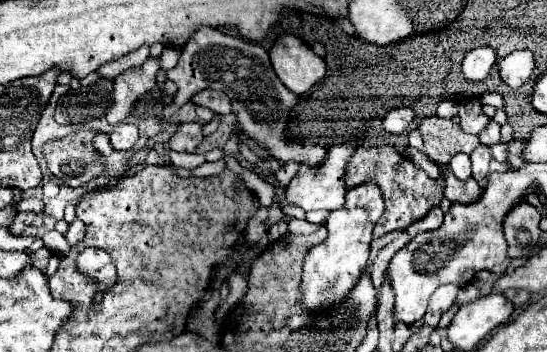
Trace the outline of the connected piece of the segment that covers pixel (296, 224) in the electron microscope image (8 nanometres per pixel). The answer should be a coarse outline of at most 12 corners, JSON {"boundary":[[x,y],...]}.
{"boundary":[[291,217],[287,221],[291,233],[313,233],[317,225]]}

